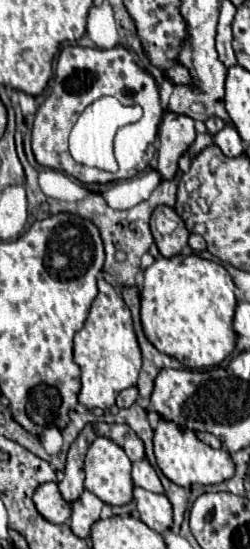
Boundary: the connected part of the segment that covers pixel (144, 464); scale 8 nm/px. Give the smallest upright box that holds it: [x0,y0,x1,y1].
[132,459,162,493]

